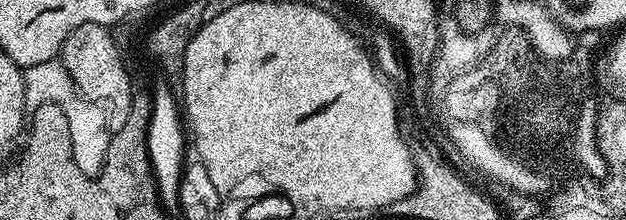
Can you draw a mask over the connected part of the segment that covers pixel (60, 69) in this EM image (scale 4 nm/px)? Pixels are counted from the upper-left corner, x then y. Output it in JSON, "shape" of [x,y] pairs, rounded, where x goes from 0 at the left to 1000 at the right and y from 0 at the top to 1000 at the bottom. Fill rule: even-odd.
{"shape":[[[94,273],[45,300],[37,332],[42,495],[53,505],[67,473],[94,473],[107,527],[109,582],[113,595],[117,736],[136,795],[155,805],[168,750],[169,682],[177,623],[166,495],[157,468],[147,468],[125,427],[104,300]]]}

